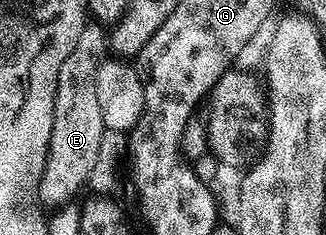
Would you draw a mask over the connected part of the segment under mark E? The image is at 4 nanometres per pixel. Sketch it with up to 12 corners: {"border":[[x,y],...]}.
{"border":[[87,24],[57,77],[37,196],[60,208],[88,183],[106,130],[95,76],[107,30]]}

